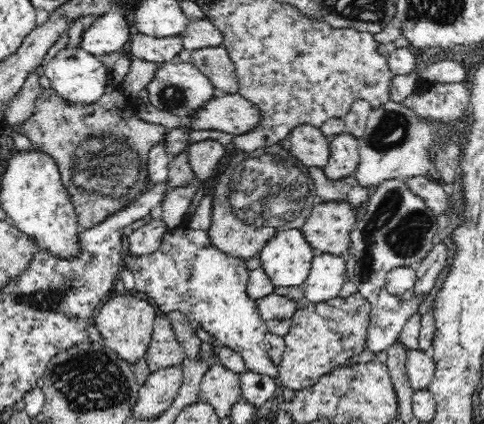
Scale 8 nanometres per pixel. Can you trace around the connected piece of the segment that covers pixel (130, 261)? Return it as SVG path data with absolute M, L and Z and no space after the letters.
M213 195L202 197L191 219L170 229L162 240L161 248L146 255L135 255L128 251L123 258L123 270L129 270L135 277L133 294L141 293L147 296L164 316L175 311L184 314L196 325L201 326L205 332L214 336L219 346L229 347L239 352L245 359L245 366L249 371L275 377L278 374L278 368L271 362L264 343L265 333L268 332L266 320L259 315L257 301L248 294L252 270L247 267L247 259L231 256L213 244L209 238L209 228L213 225L214 197Z

